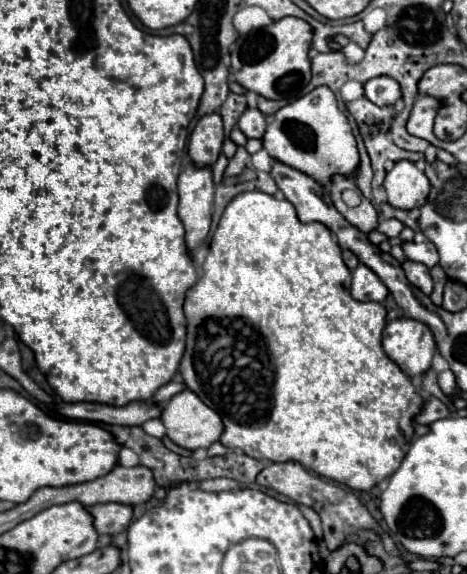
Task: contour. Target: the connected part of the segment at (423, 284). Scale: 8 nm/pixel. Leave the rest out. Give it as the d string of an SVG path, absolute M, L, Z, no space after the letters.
M405 260L401 266L403 266L403 272L405 272L407 280L409 280L413 286L417 286L423 294L431 294L431 292L433 292L433 280L431 280L429 268L427 268L425 264Z

